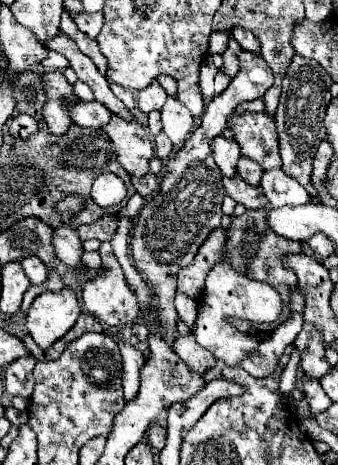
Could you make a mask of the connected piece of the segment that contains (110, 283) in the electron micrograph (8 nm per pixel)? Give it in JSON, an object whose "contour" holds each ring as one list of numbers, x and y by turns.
{"contour":[[104,241,98,249,102,261,104,261,104,271,100,277,96,277,94,281,88,281,84,285,84,291,82,291,82,301,84,301,84,307,88,309,88,313,92,313,98,321,110,325,110,327,126,327,126,325,132,325,132,321,138,317,138,301,136,301,136,293,132,293,132,289,128,287,128,281,122,273,122,267,120,263,116,261,116,255,112,253,112,245,108,241]]}

